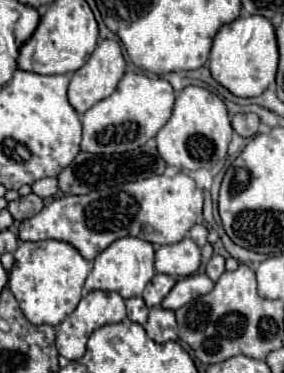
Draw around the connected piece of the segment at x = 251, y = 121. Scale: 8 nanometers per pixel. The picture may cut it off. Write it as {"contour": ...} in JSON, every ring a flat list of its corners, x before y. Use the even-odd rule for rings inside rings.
{"contour":[[238,113,232,117,232,127,238,135,250,139,258,133,260,127,260,117,256,113]]}

